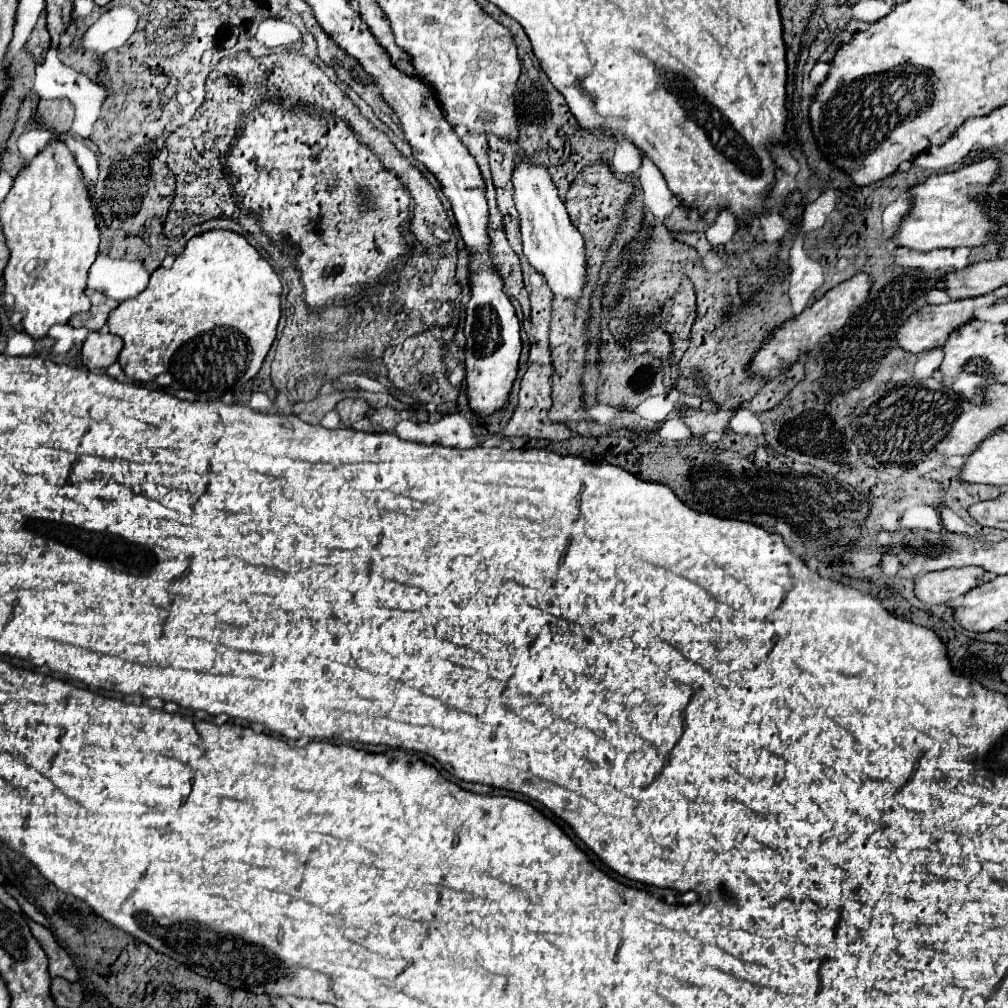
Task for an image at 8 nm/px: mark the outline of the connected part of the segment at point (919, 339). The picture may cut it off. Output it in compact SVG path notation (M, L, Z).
M982 295L982 297L972 297L972 299L960 299L960 301L952 301L952 303L944 303L944 305L928 305L924 309L920 309L918 313L910 315L908 321L900 327L896 339L900 341L900 347L910 351L910 353L920 353L920 351L928 351L928 349L936 349L942 347L944 341L948 341L950 333L960 329L962 325L966 325L968 321L974 319L974 311L980 307L990 307L996 305L998 297L994 295Z

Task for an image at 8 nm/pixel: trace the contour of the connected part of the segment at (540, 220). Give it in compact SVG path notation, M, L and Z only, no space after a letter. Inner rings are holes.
M526 157L520 159L514 171L514 201L520 213L520 231L524 241L524 255L530 265L540 271L548 287L556 297L578 303L588 285L588 263L586 247L580 231L572 225L570 215L558 197L558 191L542 165L530 165Z

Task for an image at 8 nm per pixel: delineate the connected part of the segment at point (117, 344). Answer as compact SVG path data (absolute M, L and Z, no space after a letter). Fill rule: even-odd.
M90 331L84 345L82 345L82 363L86 369L106 369L118 359L118 353L122 349L122 339L112 333L98 333Z

